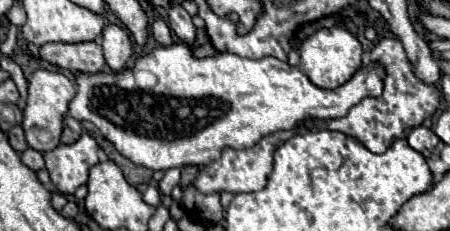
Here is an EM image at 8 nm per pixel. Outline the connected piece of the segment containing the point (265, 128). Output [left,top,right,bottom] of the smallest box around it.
[69,42,383,170]

